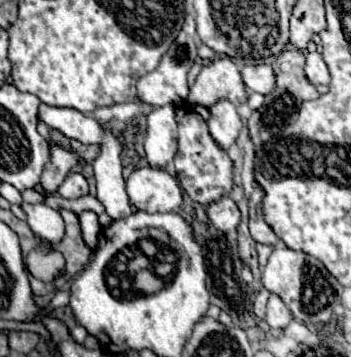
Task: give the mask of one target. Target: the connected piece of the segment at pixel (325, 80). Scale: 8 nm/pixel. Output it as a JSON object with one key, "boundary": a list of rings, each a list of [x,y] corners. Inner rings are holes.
{"boundary":[[[318,52],[308,54],[304,72],[306,72],[308,80],[310,80],[314,86],[318,86],[318,84],[330,84],[330,72],[328,72],[328,66],[326,66],[322,54],[318,54]]]}

